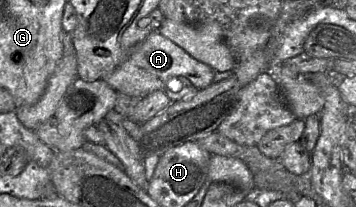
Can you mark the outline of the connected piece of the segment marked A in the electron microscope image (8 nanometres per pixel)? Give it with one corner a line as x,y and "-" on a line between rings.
153,31
124,62
103,76
103,79
117,92
143,98
156,91
165,92
172,78
185,78
199,91
206,89
214,82
215,73
210,66
194,59
175,43

